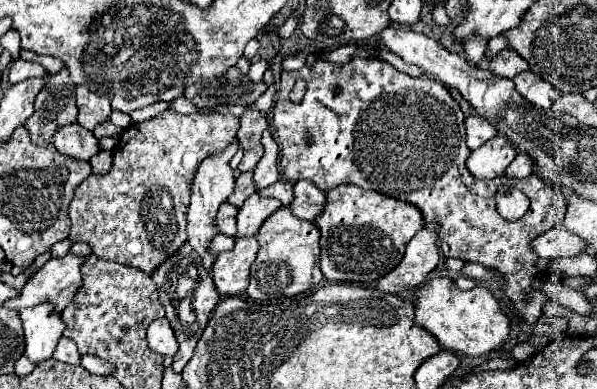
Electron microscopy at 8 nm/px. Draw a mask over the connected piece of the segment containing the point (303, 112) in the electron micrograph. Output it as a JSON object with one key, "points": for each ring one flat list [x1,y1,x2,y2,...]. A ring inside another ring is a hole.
{"points":[[354,57,345,64,319,59,317,63,305,65,297,71,283,69,279,77,277,101,273,105,273,125,279,143,279,165,289,181,309,179,325,193,339,185,355,183,361,189,373,189,415,205,421,211,425,223,435,221,439,225,439,249,445,257,459,257,463,261,475,261,485,267,499,269,499,273,507,277,503,289,513,301,517,313,523,315,527,323,535,323,541,317,541,307,547,301,547,295,535,291,531,283,535,277,543,277,547,273,553,275,553,271,549,271,549,261,537,257,531,251,529,243,531,237,537,237,543,231,555,227,549,217,555,189,549,185,549,181,537,175,529,175,525,179,509,179,503,175,489,181,473,177,465,167,465,159,471,151,465,145,463,119,465,117,459,103,451,97,443,83,429,79,427,75,411,77,377,57],[299,79,307,83,307,91,301,105,293,105,289,101,289,93],[501,185,517,187,529,197,531,207,519,221,505,221,495,211,495,189,499,189]]}

